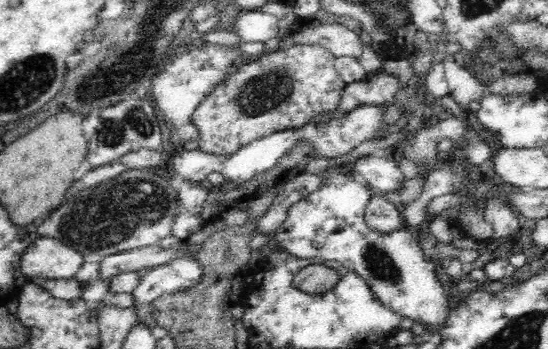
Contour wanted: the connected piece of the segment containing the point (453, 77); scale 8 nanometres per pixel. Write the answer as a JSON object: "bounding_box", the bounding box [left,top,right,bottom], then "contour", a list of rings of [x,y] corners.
{"bounding_box":[442,52,485,108],"contour":[[[448,52],[448,54],[444,54],[442,62],[444,62],[448,95],[466,108],[472,100],[480,100],[482,98],[485,88],[474,80],[470,68],[456,64],[454,53]]]}

